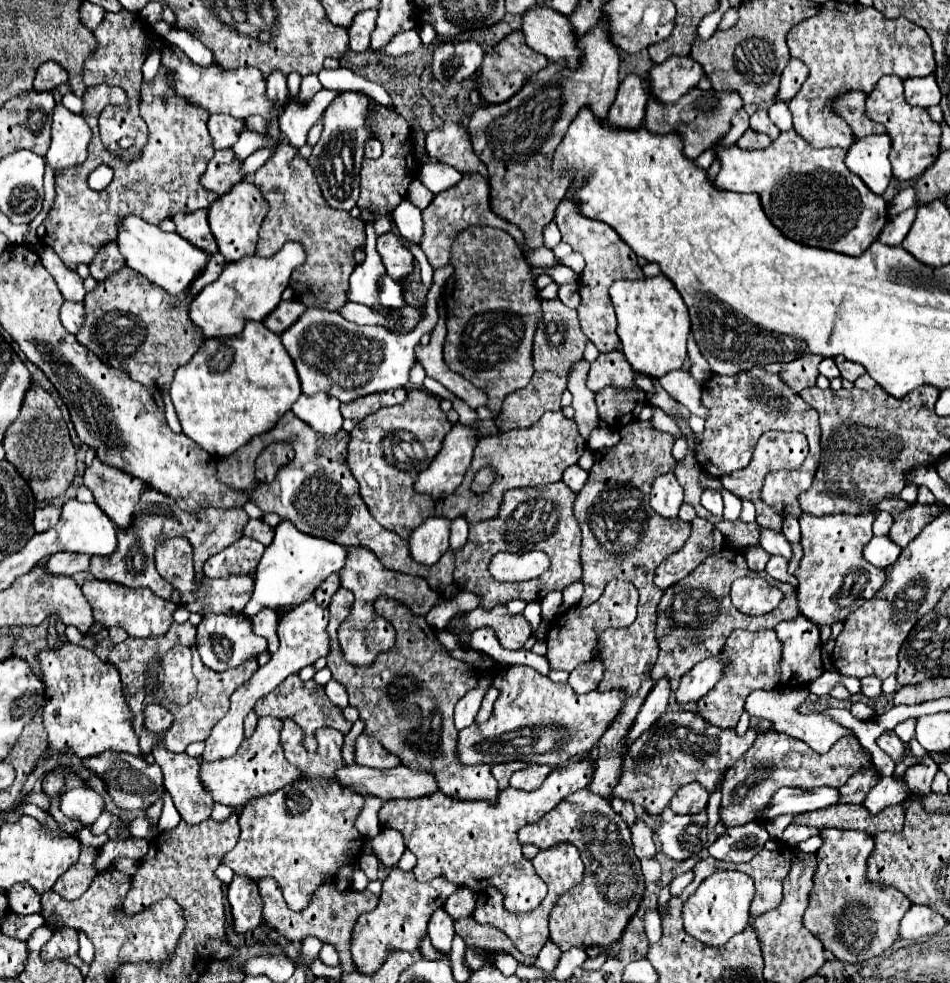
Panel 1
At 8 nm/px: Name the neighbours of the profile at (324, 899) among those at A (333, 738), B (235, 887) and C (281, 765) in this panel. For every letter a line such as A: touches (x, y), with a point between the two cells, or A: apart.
A: touches (283, 895)
B: touches (261, 899)
C: apart

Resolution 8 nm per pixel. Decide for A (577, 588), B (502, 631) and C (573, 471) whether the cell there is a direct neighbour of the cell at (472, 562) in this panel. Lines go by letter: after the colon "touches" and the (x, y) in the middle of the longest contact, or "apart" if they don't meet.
A: touches (571, 583)
B: touches (492, 606)
C: touches (568, 486)

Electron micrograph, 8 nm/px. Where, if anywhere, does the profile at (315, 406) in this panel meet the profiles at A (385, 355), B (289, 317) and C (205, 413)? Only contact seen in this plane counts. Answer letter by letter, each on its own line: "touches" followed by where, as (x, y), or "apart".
A: touches (324, 393)
B: apart
C: touches (296, 400)

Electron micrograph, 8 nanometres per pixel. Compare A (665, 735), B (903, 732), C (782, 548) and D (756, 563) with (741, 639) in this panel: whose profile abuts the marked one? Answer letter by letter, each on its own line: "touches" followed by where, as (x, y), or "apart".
A: touches (710, 722)
B: apart
C: apart
D: apart

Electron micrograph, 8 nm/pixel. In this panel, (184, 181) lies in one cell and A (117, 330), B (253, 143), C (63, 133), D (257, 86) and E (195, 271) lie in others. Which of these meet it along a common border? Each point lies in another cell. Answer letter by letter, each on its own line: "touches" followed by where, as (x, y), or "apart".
A: apart
B: apart
C: touches (87, 147)
D: touches (180, 94)
E: touches (135, 216)

